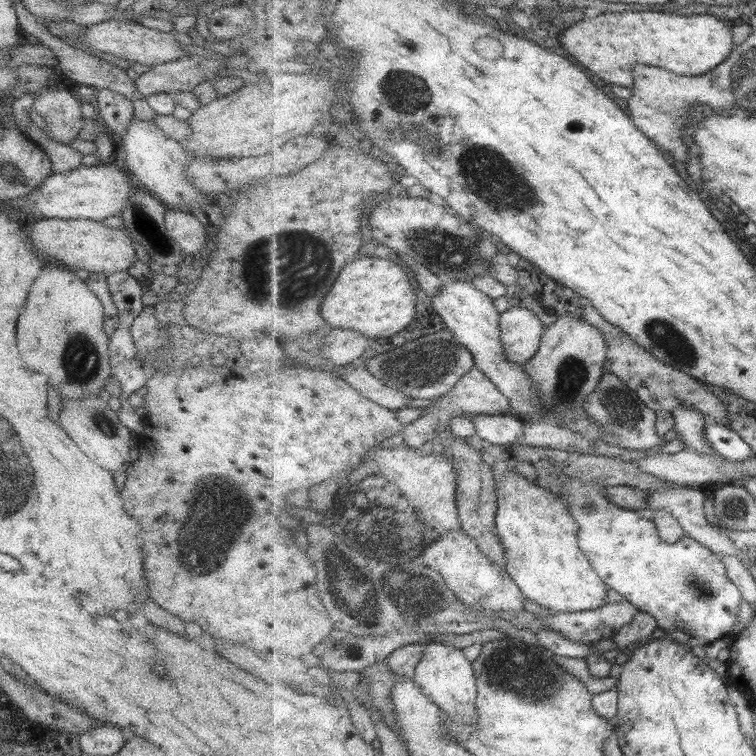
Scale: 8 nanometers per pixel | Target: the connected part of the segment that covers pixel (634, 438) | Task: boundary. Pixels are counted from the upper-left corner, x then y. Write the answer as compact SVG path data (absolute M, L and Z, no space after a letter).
M607 371L601 378L599 387L586 399L585 409L588 415L601 424L604 431L602 440L612 446L648 451L666 444L664 436L659 436L656 430L656 410L650 408L645 400L638 396L638 392L613 372Z

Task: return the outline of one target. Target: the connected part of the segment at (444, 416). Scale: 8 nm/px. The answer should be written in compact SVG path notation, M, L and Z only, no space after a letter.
M477 367L462 378L452 392L440 398L437 402L432 401L432 404L422 411L422 415L401 432L405 445L416 450L422 450L422 446L426 442L430 442L430 440L439 436L439 428L442 425L451 429L451 422L454 417L472 417L481 414L506 415L513 413L513 406L511 400L492 382L492 379Z

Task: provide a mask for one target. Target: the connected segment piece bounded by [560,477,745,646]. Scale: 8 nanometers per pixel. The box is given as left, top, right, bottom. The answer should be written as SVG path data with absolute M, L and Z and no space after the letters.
M578 477L563 482L566 494L560 495L566 502L573 517L580 525L579 540L582 550L593 561L601 577L626 601L633 602L638 609L653 614L666 636L689 646L708 646L722 640L740 620L742 602L745 596L741 588L732 580L729 566L725 560L694 537L686 536L676 544L670 544L661 537L654 520L634 509L625 509L608 498L608 488L601 484L590 483Z

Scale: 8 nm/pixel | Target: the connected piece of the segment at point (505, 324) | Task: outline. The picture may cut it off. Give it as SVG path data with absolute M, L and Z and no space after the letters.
M510 307L501 320L503 342L508 360L527 365L539 354L548 327L530 308Z

